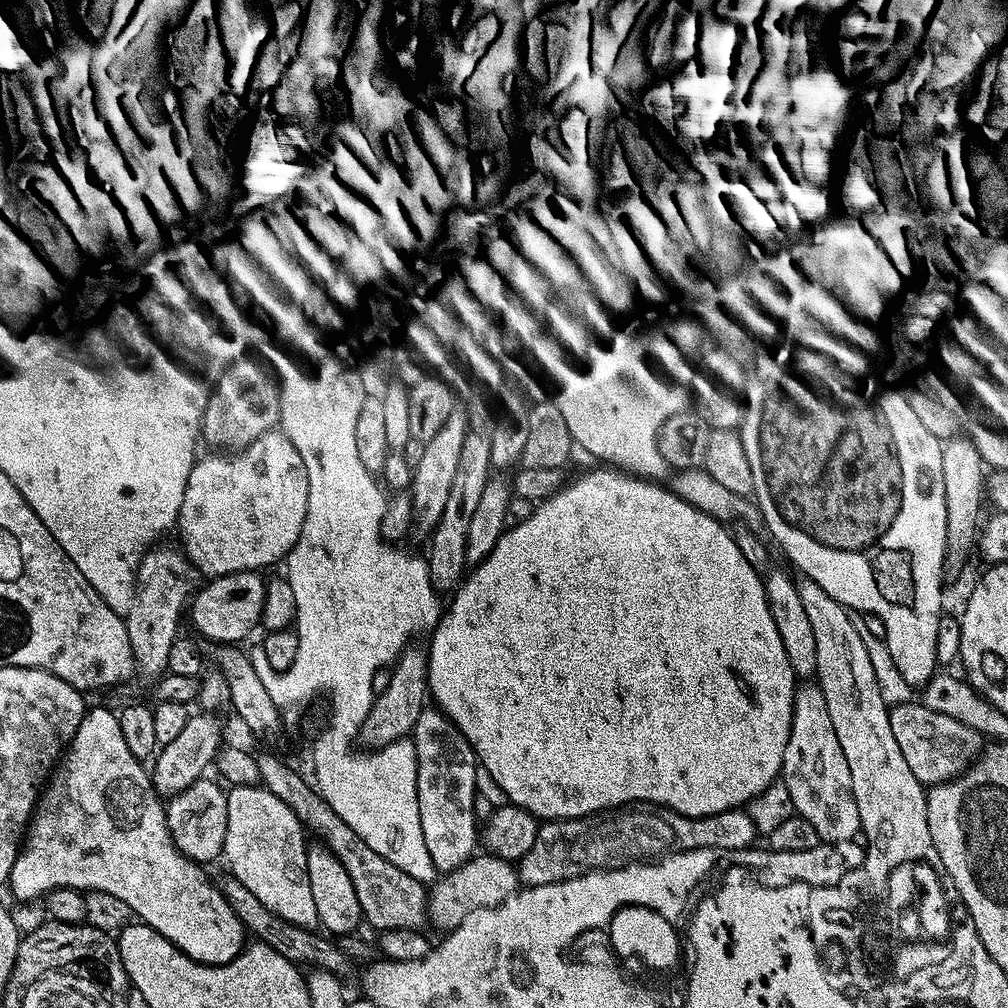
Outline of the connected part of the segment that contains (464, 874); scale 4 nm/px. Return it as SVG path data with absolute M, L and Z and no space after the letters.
M491 854L473 855L471 860L452 872L443 873L431 885L428 894L428 919L434 925L451 930L458 927L474 910L493 908L510 898L521 887L520 877L513 861L503 860Z

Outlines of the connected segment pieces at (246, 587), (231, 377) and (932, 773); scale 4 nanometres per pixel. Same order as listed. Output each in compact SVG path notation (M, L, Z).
M259 571L231 572L225 576L209 579L205 583L208 585L191 597L193 626L206 639L217 640L215 642L217 645L232 646L240 642L243 636L251 634L252 627L257 627L261 623L265 581L265 577Z
M251 357L227 365L209 393L201 420L201 439L226 450L239 450L266 432L273 431L280 419L280 387L272 375Z
M911 700L889 707L891 732L905 757L906 766L921 784L931 786L955 779L983 752L984 737L950 715L934 711L928 705Z

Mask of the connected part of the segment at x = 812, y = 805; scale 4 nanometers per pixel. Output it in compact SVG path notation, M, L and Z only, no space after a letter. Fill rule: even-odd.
M816 682L797 687L792 703L790 738L780 767L780 776L790 790L795 815L806 818L818 830L821 841L856 840L860 829L858 807L851 790L850 767L830 720L823 690Z

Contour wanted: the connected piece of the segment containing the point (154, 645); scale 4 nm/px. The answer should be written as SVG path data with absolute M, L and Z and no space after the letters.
M153 547L140 559L136 568L135 602L125 616L127 633L130 635L132 653L135 656L137 671L150 680L159 679L165 673L169 662L169 652L173 642L178 638L178 620L182 606L187 603L191 590L190 582L193 576L192 563L179 547L160 548Z

